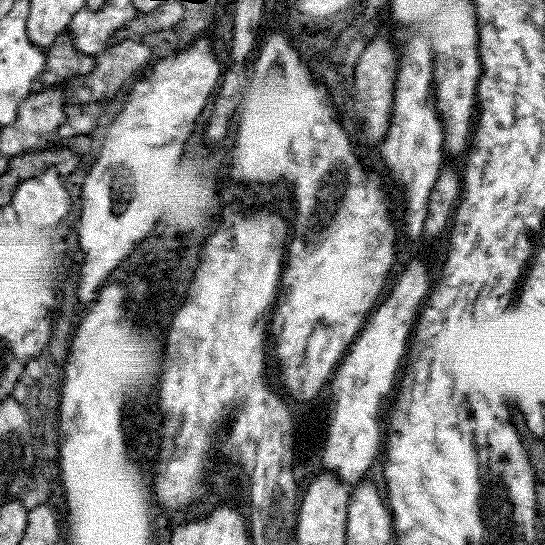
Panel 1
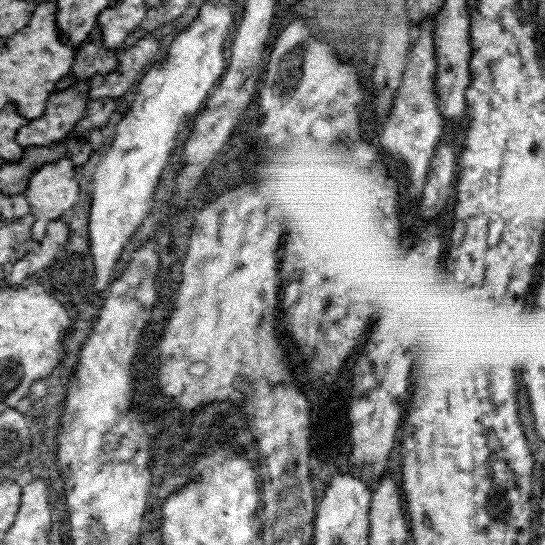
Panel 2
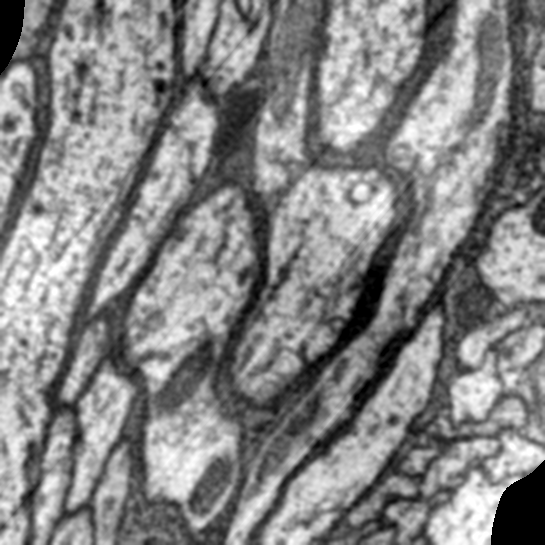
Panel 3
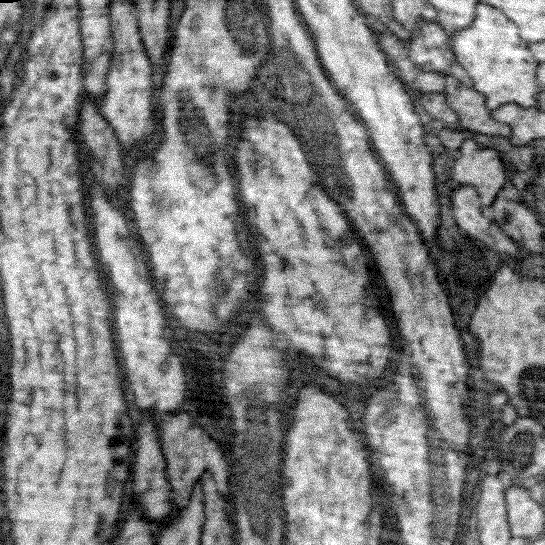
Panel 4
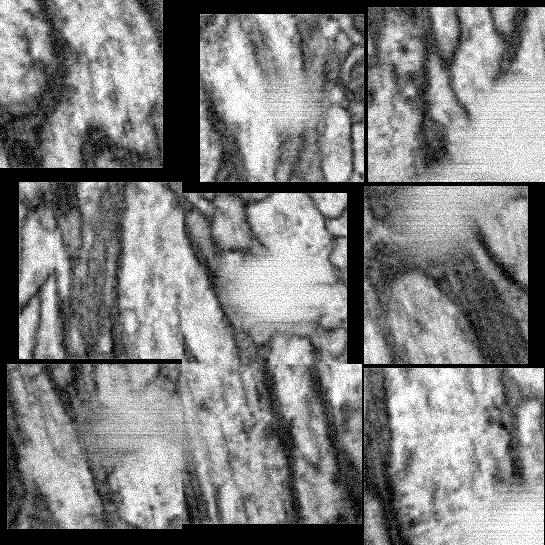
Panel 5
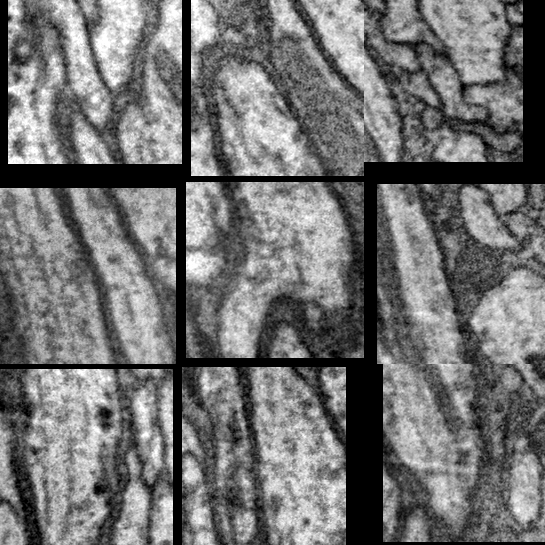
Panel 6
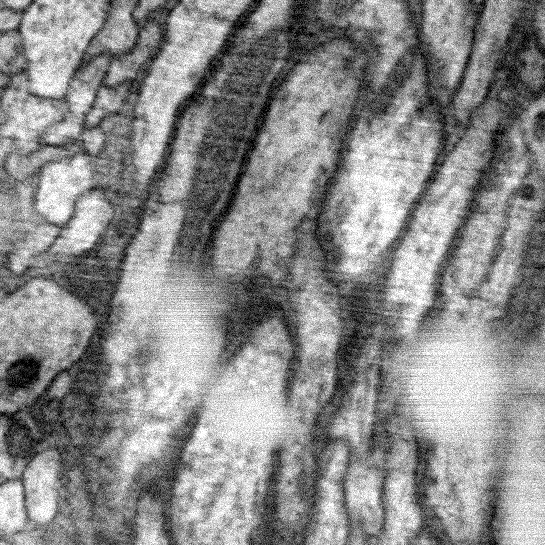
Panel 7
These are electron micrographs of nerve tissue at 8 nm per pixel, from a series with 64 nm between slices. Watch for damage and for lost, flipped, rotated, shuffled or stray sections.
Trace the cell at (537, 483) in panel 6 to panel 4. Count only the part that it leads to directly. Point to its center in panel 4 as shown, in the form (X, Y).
(492, 526)

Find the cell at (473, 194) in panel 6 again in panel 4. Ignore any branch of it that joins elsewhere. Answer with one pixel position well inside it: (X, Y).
(464, 201)

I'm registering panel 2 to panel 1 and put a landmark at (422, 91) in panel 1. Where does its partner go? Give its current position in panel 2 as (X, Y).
(422, 97)

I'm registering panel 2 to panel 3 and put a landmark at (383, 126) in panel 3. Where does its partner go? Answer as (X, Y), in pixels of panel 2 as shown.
(187, 435)

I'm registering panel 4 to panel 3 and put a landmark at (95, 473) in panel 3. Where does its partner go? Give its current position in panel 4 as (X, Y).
(138, 51)

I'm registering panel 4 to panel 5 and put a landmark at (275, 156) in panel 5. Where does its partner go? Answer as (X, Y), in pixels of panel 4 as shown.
(432, 521)

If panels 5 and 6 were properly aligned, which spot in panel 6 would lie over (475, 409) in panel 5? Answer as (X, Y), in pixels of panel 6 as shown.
(94, 414)

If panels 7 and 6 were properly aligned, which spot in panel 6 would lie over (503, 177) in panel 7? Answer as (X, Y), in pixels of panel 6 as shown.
(46, 159)

